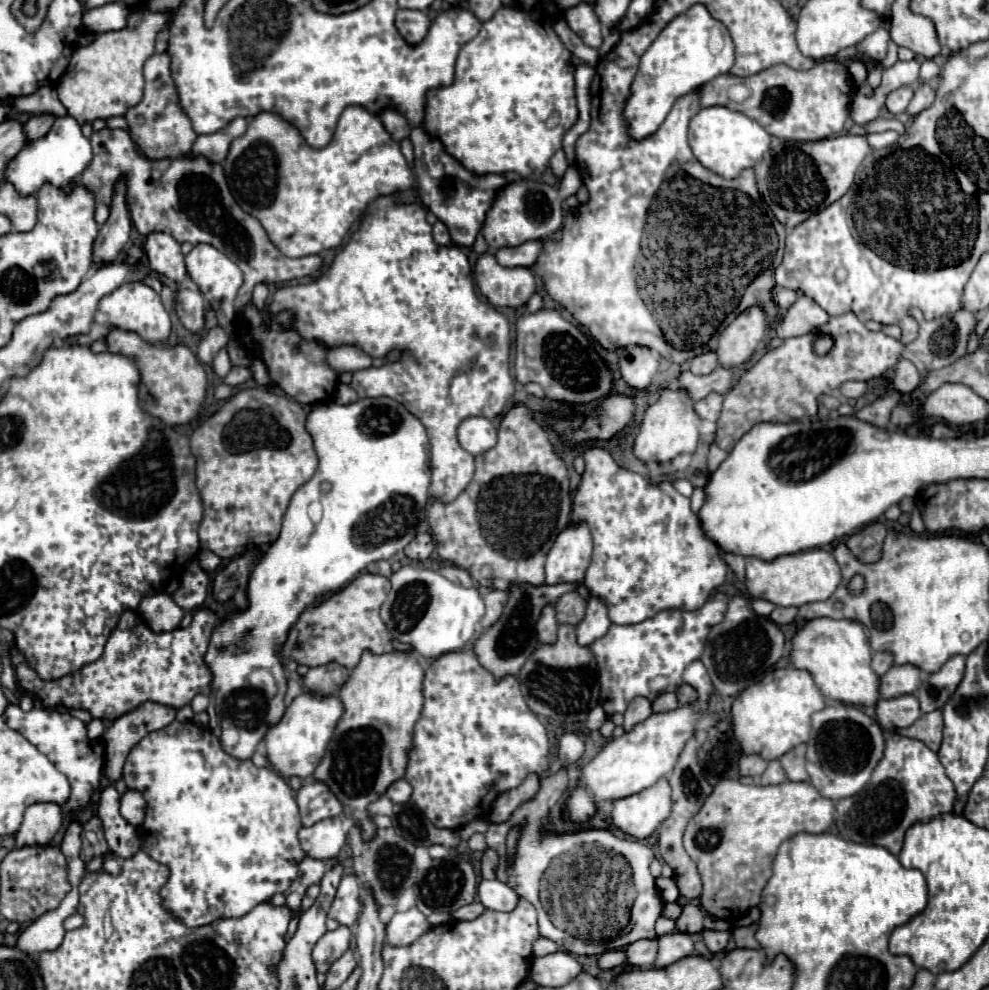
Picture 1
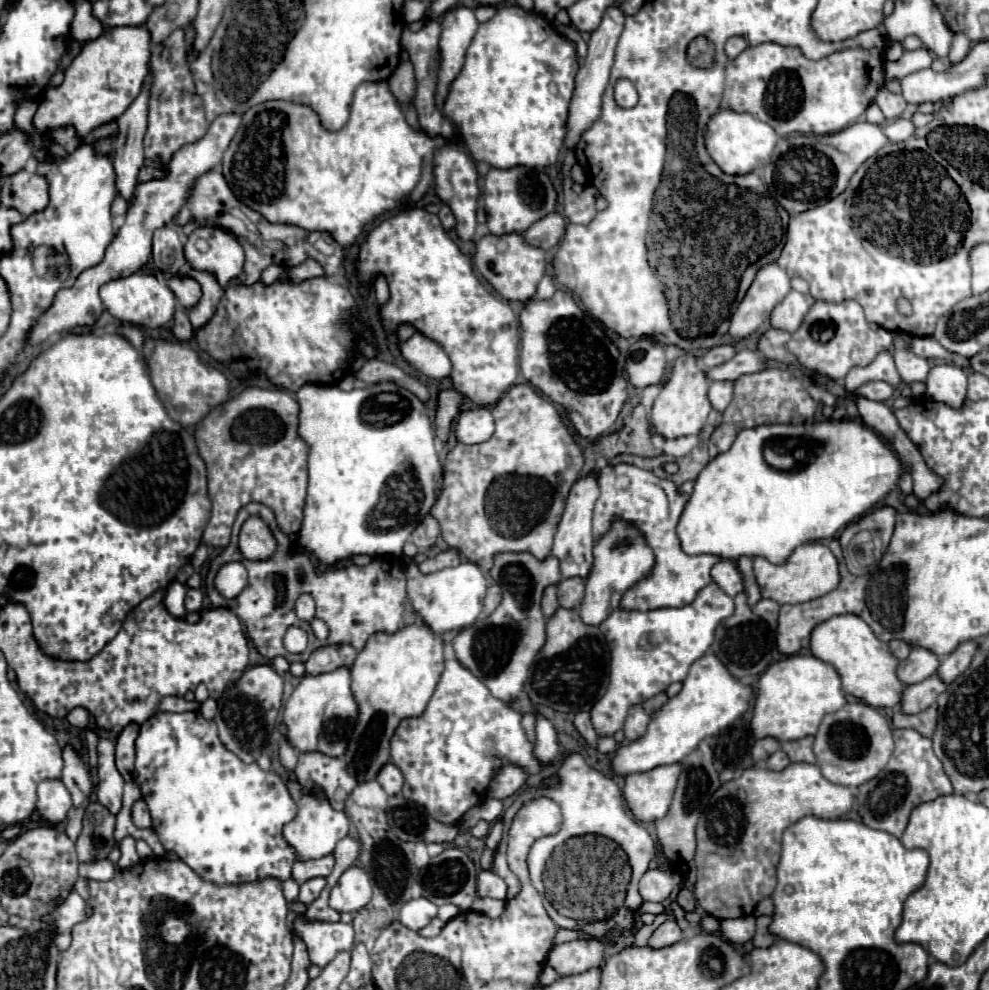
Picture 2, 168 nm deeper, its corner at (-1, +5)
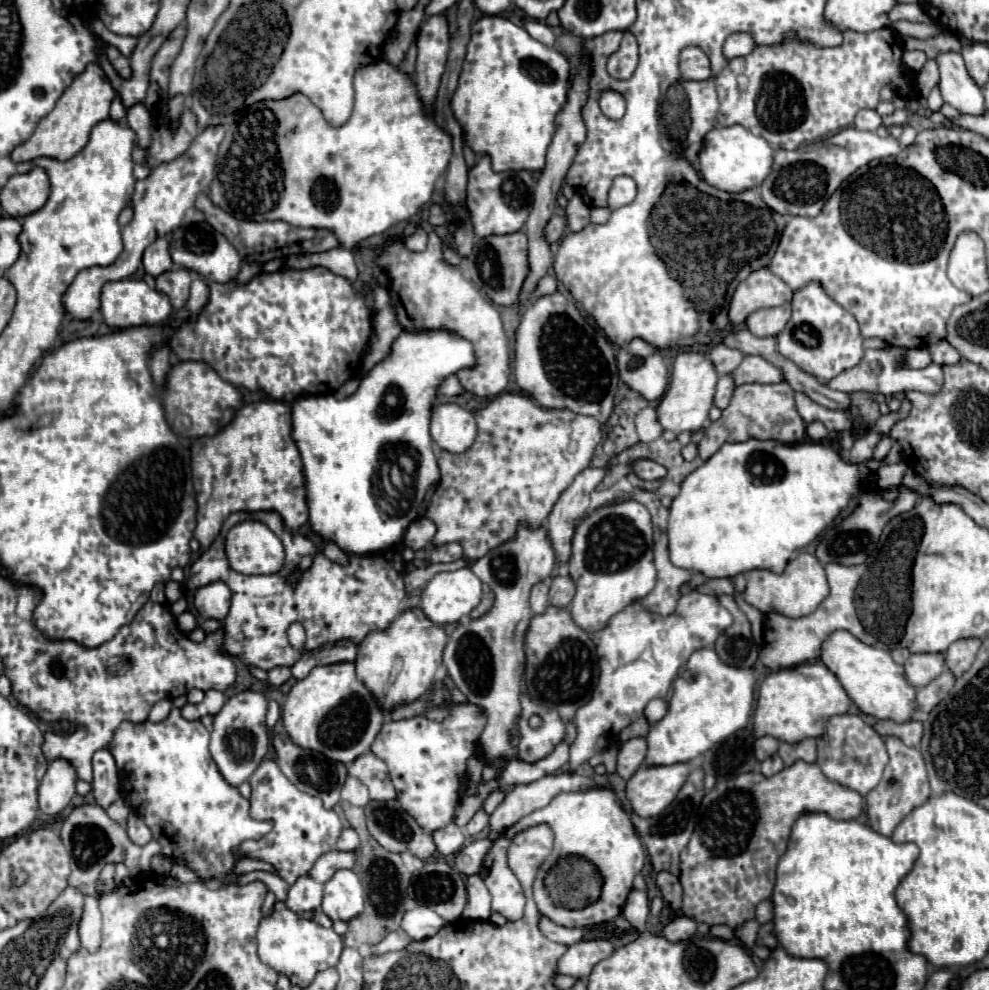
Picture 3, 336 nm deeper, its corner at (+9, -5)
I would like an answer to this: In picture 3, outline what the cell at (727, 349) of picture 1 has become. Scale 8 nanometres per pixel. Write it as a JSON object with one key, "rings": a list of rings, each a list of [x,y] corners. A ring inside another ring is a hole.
{"rings":[[[768,268],[756,270],[734,290],[730,302],[730,322],[742,324],[752,310],[780,306],[790,298],[792,290],[782,278],[772,274]]]}

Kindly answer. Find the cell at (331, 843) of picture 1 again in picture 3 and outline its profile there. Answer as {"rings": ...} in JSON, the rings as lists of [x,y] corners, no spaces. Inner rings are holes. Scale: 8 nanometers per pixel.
{"rings":[[[262,760],[262,764],[250,776],[250,786],[250,814],[260,816],[258,820],[270,820],[274,826],[260,840],[244,840],[236,848],[236,856],[268,862],[274,866],[282,880],[292,884],[296,878],[308,874],[312,864],[322,854],[336,846],[336,840],[342,832],[342,820],[334,810],[326,810],[320,798],[296,790],[296,786],[280,772],[274,760]]]}

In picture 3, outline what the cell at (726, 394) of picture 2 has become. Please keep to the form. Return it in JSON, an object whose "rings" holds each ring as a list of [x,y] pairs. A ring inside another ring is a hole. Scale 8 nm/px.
{"rings":[[[732,374],[720,376],[720,380],[718,380],[718,386],[716,386],[716,396],[714,396],[714,404],[716,404],[720,410],[724,410],[724,408],[730,404],[734,388],[736,388],[736,384],[734,384],[734,378],[732,378]]]}

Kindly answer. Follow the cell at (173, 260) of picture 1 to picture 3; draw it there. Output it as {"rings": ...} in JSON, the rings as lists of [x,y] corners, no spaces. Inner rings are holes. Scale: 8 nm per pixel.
{"rings":[[[158,238],[156,242],[152,242],[152,246],[148,246],[144,250],[142,264],[144,264],[144,270],[150,276],[160,276],[162,272],[168,272],[172,268],[168,240],[166,238]]]}

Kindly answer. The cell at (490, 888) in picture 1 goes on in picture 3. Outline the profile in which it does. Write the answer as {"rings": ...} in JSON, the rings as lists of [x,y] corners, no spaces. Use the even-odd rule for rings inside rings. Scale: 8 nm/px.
{"rings":[[[478,874],[468,876],[466,892],[468,892],[468,906],[464,908],[464,918],[488,920],[490,918],[490,892]]]}

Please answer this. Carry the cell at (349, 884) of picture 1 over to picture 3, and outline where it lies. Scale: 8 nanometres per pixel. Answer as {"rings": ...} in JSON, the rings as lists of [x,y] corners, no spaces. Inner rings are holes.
{"rings":[[[338,870],[324,884],[322,912],[332,920],[356,918],[364,910],[364,888],[354,870]]]}

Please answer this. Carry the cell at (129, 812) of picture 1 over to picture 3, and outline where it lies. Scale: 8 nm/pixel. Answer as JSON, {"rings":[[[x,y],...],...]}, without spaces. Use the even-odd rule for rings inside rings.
{"rings":[[[132,812],[132,814],[128,816],[128,838],[130,838],[134,844],[138,844],[138,846],[144,846],[144,844],[148,844],[148,842],[152,840],[150,828],[144,824],[142,816],[138,816],[136,812]]]}

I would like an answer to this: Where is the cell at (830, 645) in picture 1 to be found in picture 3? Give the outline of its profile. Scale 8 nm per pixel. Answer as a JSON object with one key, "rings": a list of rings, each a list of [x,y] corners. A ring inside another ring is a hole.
{"rings":[[[838,630],[824,644],[820,658],[834,674],[838,674],[840,684],[864,714],[894,722],[908,722],[916,716],[916,688],[906,680],[904,668],[892,660],[890,652],[868,646],[858,638],[852,638],[846,630]]]}

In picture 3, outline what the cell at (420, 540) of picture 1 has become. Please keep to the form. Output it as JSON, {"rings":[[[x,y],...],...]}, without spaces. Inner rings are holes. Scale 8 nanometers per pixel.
{"rings":[[[418,518],[416,522],[412,522],[404,534],[404,546],[412,548],[412,550],[420,550],[426,548],[430,544],[430,540],[436,534],[436,524],[428,518]]]}

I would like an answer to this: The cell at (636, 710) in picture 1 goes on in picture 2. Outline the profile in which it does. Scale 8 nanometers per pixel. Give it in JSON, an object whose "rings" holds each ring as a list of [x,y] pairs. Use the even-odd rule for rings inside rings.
{"rings":[[[634,704],[626,716],[626,722],[624,722],[624,734],[626,734],[626,740],[636,740],[640,738],[644,732],[646,732],[646,726],[650,722],[650,716],[644,712],[642,704]]]}

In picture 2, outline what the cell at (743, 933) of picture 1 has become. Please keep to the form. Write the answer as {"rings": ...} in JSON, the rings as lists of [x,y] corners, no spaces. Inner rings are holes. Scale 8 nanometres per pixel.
{"rings":[[[758,916],[758,918],[756,918],[756,932],[754,932],[754,938],[752,938],[752,944],[754,944],[754,946],[766,948],[766,946],[774,944],[776,938],[768,932],[770,920],[772,920],[770,916]]]}

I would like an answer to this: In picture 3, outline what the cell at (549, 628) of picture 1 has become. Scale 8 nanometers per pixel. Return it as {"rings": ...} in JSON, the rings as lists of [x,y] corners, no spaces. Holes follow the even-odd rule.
{"rings":[[[550,578],[538,582],[534,588],[532,588],[532,594],[530,594],[530,608],[534,614],[542,614],[548,606],[548,590],[550,590]]]}

